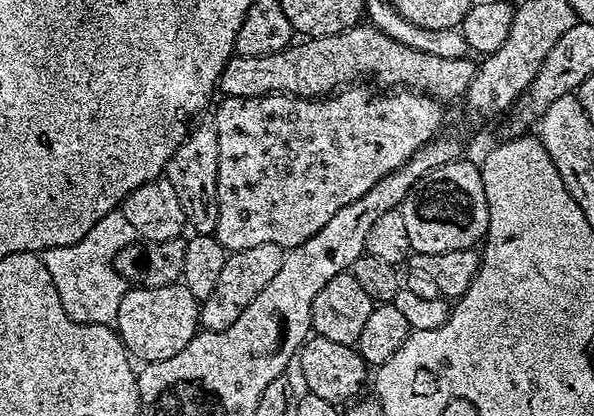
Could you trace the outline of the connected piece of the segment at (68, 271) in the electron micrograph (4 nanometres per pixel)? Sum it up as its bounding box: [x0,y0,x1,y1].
[40,209,137,326]

